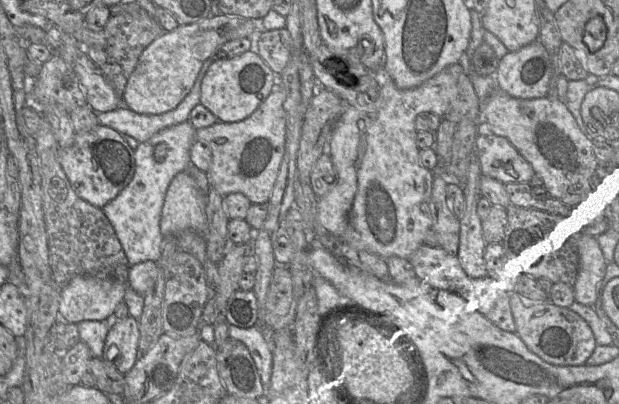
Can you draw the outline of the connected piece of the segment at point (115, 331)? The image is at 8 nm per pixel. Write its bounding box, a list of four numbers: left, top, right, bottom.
[102,316,140,375]

